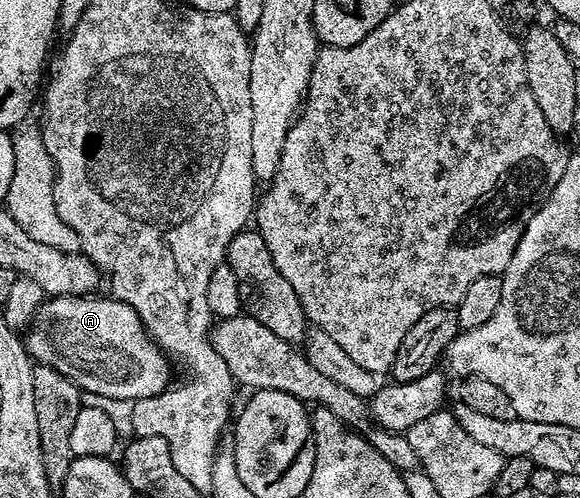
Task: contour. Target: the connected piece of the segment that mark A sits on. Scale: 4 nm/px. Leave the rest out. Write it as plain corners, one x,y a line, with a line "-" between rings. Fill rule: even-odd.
51,296
37,311
36,325
48,327
53,336
58,333
58,341
66,341
66,349
70,345
78,345
78,349
106,349
110,341
126,353
126,357
134,357
142,369
146,369
146,393
149,397
163,393
171,384
170,365
166,357
153,345
151,334
148,332
138,313
126,302
115,299
113,296

